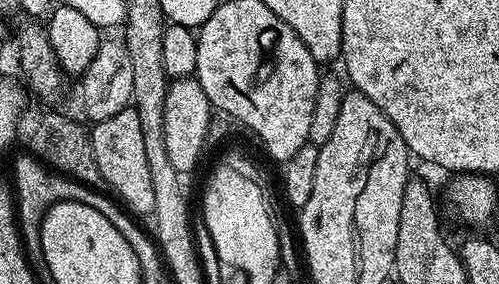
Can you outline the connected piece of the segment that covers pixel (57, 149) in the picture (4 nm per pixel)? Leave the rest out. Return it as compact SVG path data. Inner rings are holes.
M25 109L20 115L20 123L16 125L19 145L24 145L29 155L35 156L45 166L53 169L65 178L72 178L84 186L100 188L104 186L104 177L98 170L94 160L91 133L80 122L59 114L56 110Z

